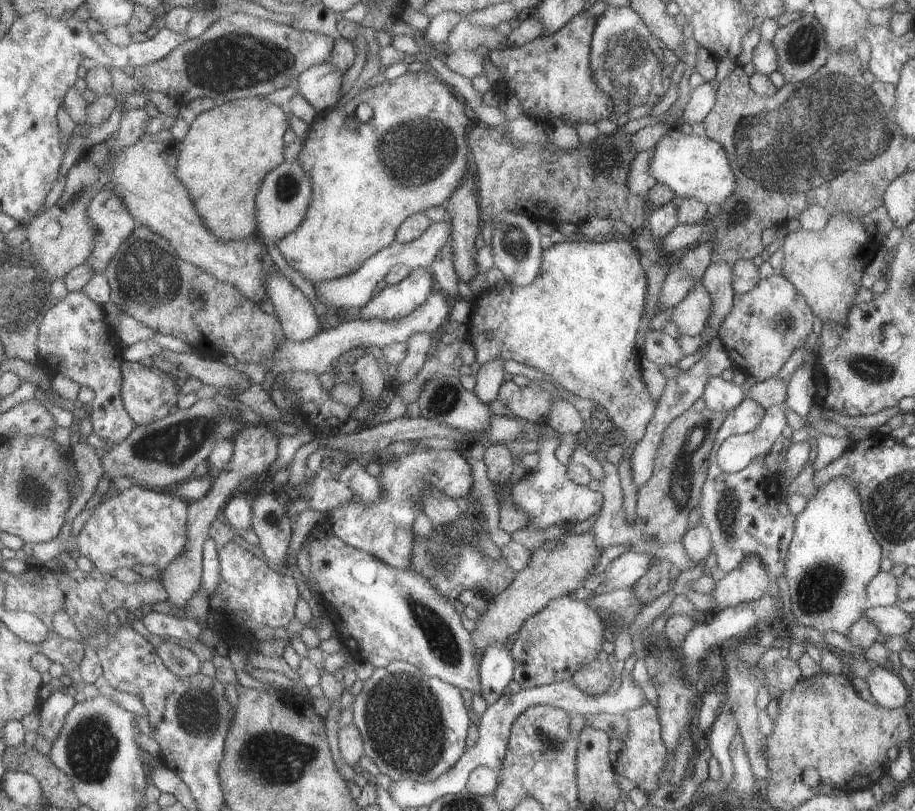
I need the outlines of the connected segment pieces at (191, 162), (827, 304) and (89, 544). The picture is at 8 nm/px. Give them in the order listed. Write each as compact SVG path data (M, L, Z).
M249 97L218 104L209 111L203 111L190 125L187 136L180 141L180 153L176 162L176 174L187 186L199 214L207 223L208 229L222 241L247 239L258 232L256 216L256 196L264 178L285 162L285 132L289 122L285 118L286 106L277 106L259 97Z
M845 213L828 217L826 224L817 232L799 229L785 235L779 251L782 254L781 274L802 295L814 316L818 316L823 324L825 321L840 321L847 313L855 291L861 286L860 280L864 268L872 261L881 248L879 242L867 236L861 224L861 219L853 219Z
M137 483L106 500L92 512L78 534L78 548L80 554L107 574L117 568L131 569L137 564L150 564L163 572L187 549L188 536L188 501L168 490L147 488Z

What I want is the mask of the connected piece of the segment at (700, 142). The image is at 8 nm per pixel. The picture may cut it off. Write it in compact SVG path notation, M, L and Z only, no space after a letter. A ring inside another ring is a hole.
M678 126L669 128L653 146L647 170L657 183L669 188L676 199L696 198L707 205L718 205L733 190L735 181L723 147L708 137L685 135Z

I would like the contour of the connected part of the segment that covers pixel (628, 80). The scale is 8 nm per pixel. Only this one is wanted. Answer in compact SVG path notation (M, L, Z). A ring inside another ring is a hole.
M607 7L601 15L596 18L595 26L591 35L589 51L589 68L592 73L593 82L597 88L609 95L615 105L625 104L629 108L636 106L655 105L664 95L661 85L660 71L666 66L661 61L661 48L658 41L639 18L639 15L630 7Z

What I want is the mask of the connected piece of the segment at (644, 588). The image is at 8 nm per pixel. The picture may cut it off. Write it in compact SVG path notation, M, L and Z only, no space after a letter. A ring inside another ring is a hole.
M650 560L649 566L643 576L640 576L629 589L636 596L638 604L643 607L669 589L669 568L673 566L668 560Z

